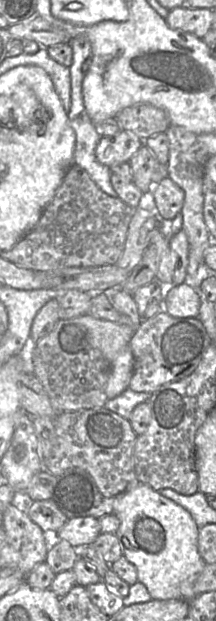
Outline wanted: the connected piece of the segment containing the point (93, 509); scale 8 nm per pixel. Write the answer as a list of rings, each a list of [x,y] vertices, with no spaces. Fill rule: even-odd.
[[[71,468],[56,477],[52,500],[68,519],[91,516],[97,519],[112,514],[114,498],[104,496],[92,476],[80,469]]]

